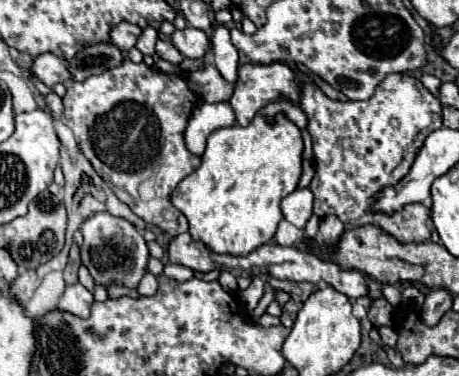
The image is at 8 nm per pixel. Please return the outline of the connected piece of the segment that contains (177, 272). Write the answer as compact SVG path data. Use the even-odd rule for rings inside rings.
M166 263L164 265L164 275L166 277L172 277L176 281L188 281L194 277L194 271L184 267L184 265L172 265L172 263Z

